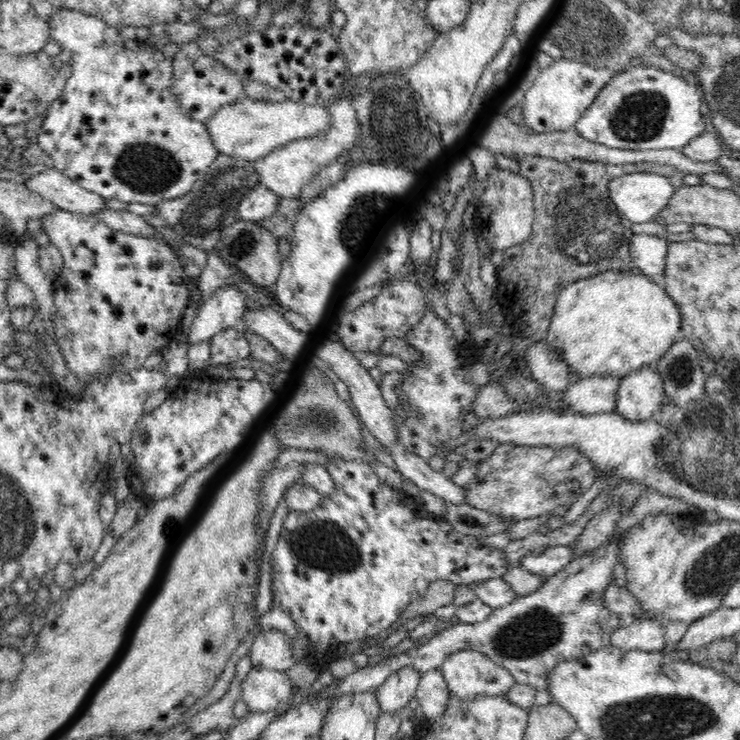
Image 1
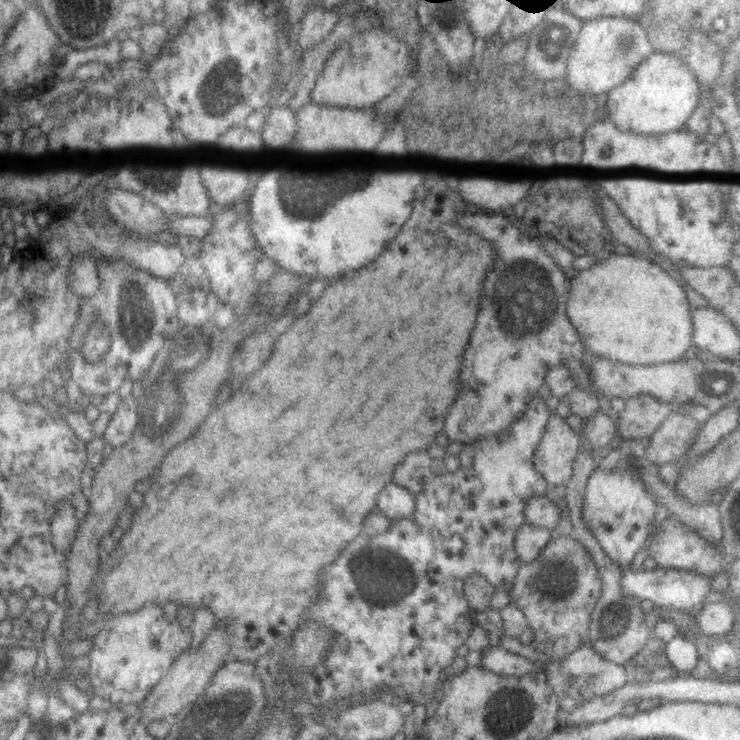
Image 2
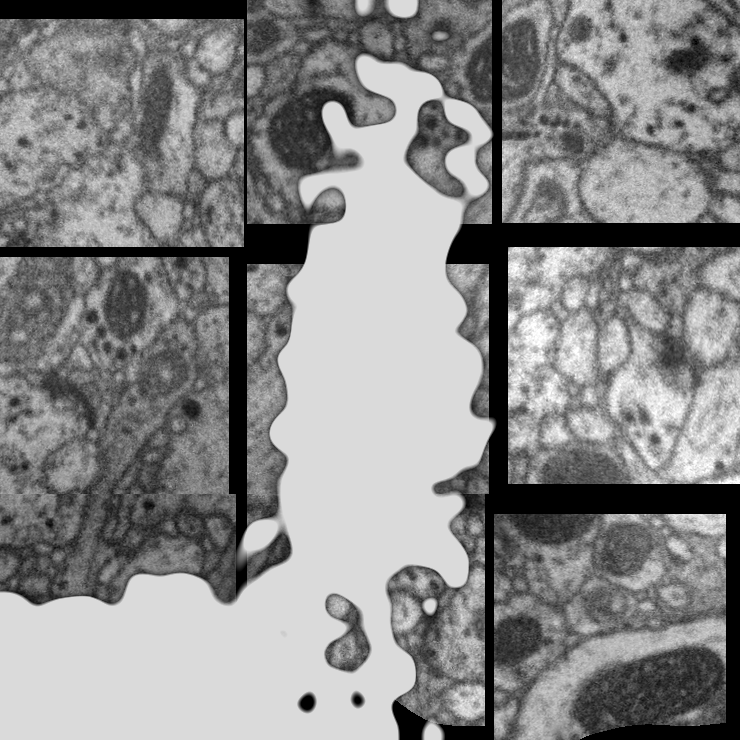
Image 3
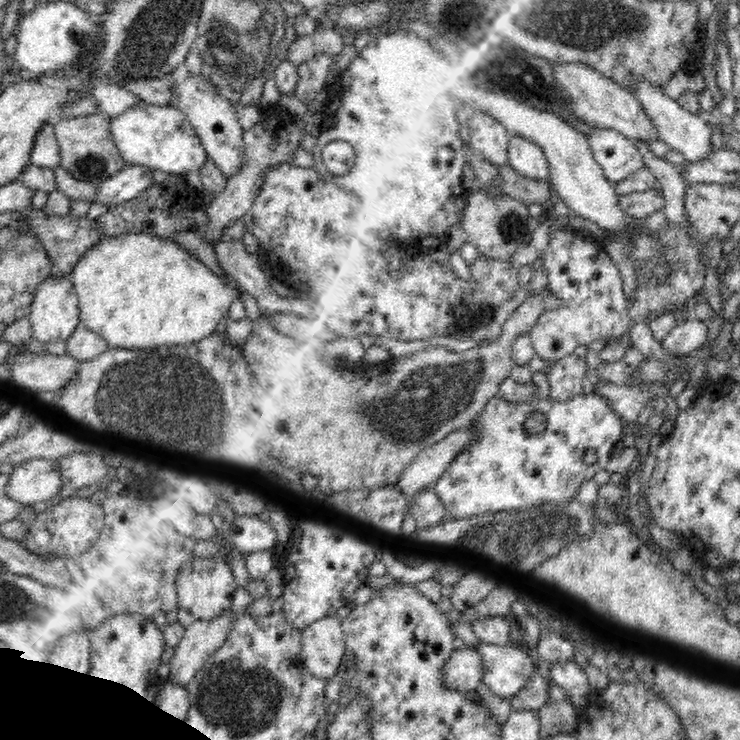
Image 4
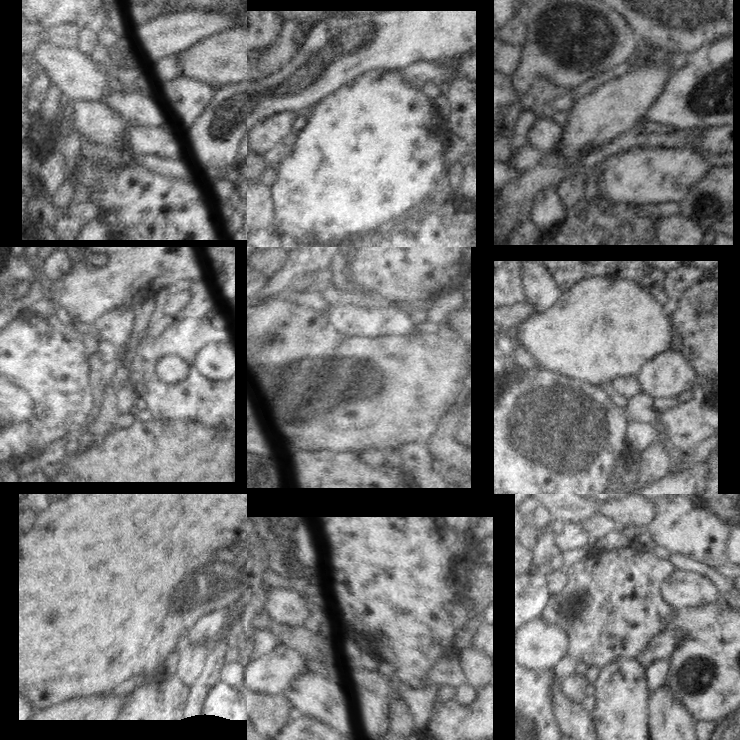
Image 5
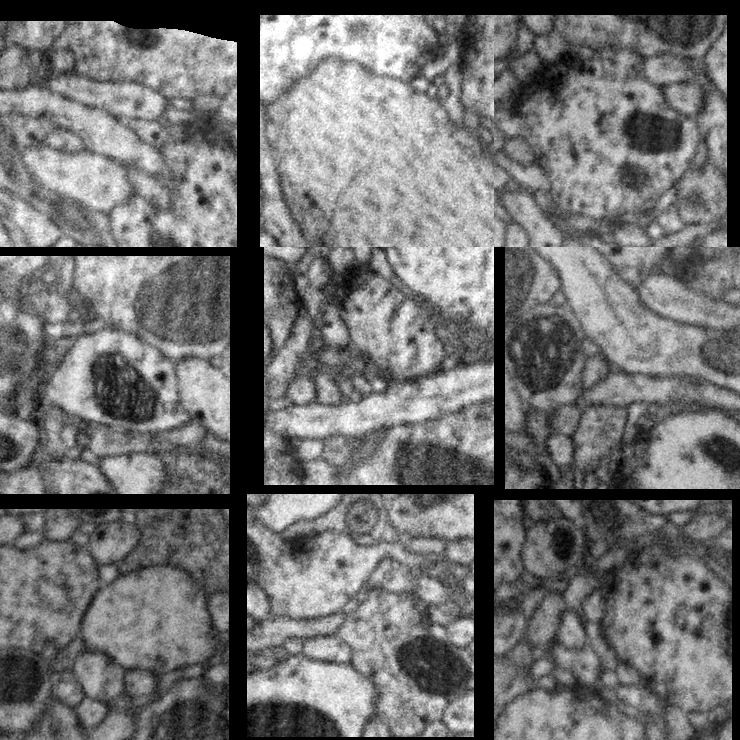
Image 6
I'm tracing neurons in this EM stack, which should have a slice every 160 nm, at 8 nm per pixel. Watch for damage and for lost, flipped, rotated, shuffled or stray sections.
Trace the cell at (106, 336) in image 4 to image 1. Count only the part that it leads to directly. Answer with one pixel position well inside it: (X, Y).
(612, 321)

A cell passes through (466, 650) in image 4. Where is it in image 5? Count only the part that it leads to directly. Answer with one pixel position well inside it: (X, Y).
(319, 697)

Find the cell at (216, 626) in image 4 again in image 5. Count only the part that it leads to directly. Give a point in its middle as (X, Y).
(575, 722)

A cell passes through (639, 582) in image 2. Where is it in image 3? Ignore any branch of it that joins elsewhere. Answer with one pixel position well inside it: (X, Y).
(709, 519)

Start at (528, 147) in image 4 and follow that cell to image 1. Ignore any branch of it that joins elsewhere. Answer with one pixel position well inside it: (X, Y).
(261, 203)

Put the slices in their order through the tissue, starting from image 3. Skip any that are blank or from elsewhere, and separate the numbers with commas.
3, 2, 1, 6, 5, 4

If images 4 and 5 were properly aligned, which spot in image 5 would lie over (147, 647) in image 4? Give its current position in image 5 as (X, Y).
(601, 681)

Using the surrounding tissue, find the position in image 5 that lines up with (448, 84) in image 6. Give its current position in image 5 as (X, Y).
(113, 405)

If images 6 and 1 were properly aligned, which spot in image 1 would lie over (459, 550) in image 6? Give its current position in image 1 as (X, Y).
(505, 535)

